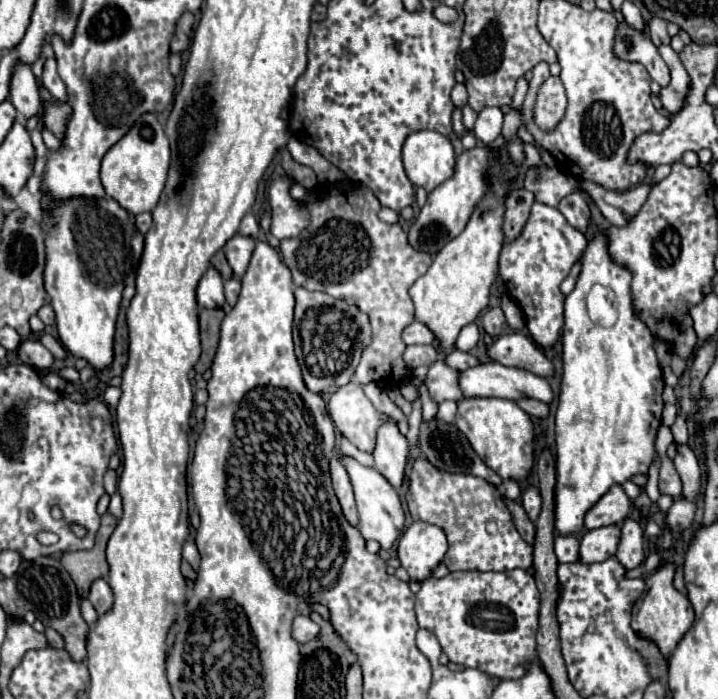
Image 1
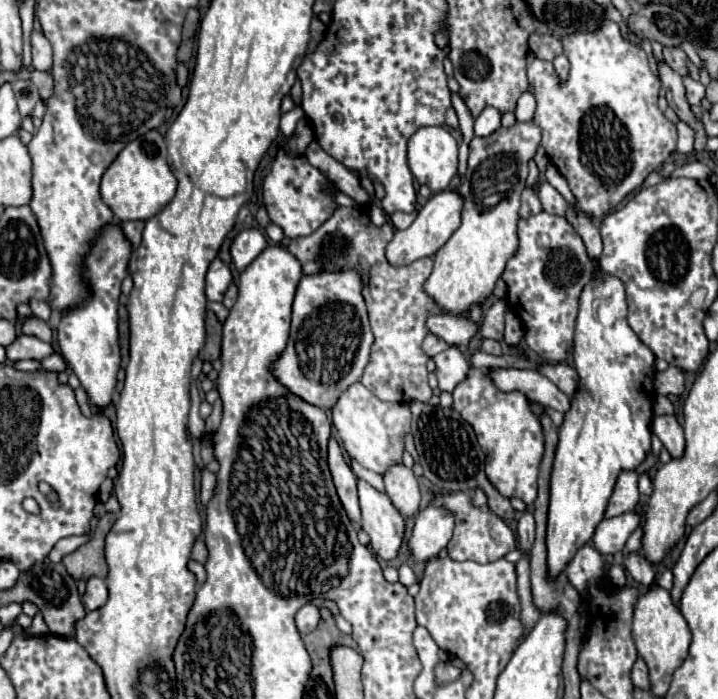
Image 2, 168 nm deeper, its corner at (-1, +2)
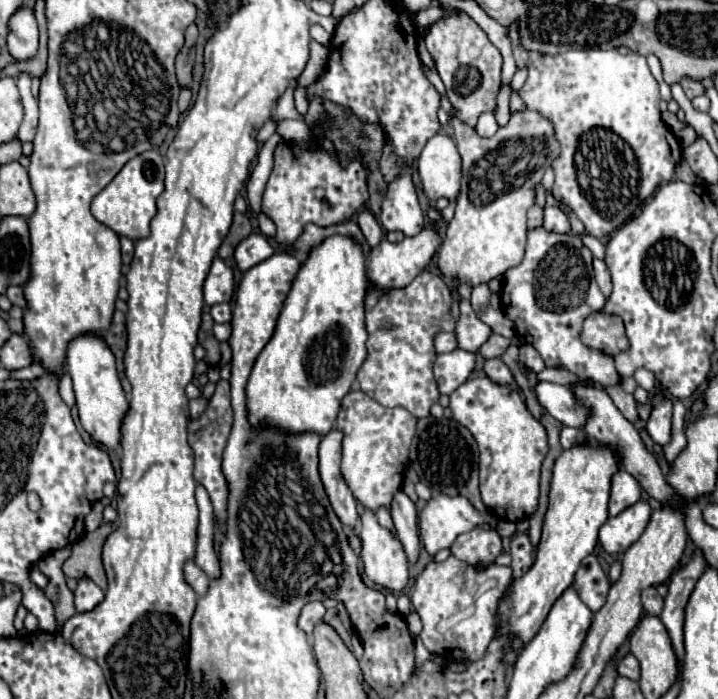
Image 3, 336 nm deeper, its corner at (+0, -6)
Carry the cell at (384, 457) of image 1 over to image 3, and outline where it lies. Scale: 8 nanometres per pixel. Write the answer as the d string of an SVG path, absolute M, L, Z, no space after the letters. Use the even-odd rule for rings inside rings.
M398 491L394 495L394 501L390 503L390 513L394 519L396 535L404 545L404 551L408 555L408 561L416 561L420 553L420 539L418 539L418 511L412 499L404 493Z

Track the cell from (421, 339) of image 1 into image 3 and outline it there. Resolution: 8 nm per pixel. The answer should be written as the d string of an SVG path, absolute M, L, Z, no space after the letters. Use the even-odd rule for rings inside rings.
M464 299L464 309L460 309L460 317L454 329L458 347L470 353L476 353L480 345L490 337L490 333L492 329L476 317L476 313L470 307L470 301Z

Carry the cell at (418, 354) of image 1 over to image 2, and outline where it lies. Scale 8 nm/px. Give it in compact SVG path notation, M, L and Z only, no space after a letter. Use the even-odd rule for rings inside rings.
M427 335L425 341L423 341L423 351L425 351L429 357L445 351L447 347L449 347L449 345L447 345L441 337L437 337L437 335Z

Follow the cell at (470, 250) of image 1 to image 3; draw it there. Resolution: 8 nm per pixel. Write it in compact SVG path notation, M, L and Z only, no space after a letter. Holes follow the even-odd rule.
M442 97L442 109L452 117L454 139L458 139L458 151L462 157L462 189L456 201L456 213L446 229L446 239L438 251L438 269L444 277L454 279L454 283L464 283L476 287L480 283L488 283L494 277L504 275L506 269L516 267L524 257L526 245L526 211L534 205L534 185L540 183L546 161L550 165L550 157L558 157L558 141L554 137L552 123L536 111L520 111L512 113L506 127L500 127L496 135L490 139L478 137L478 133L462 125L458 117L454 117L454 107L446 97Z

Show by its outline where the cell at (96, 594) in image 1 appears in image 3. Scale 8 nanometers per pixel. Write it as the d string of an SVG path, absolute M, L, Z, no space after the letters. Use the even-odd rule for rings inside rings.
M86 577L78 581L78 589L76 589L76 611L78 613L92 611L102 599L104 599L104 591L96 583L92 583Z

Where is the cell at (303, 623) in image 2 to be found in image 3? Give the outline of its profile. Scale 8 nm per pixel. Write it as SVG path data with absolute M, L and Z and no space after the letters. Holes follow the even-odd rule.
M312 601L312 603L306 603L304 609L302 609L302 615L298 619L298 627L306 633L306 635L312 635L314 631L314 625L318 625L318 621L322 621L326 609L320 601Z

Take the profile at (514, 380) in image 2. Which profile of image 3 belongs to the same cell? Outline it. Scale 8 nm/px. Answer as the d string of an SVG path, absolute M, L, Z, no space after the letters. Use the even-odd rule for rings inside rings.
M540 381L536 387L536 397L538 403L560 423L568 425L568 427L584 427L586 419L588 419L588 411L586 407L582 407L574 393L570 391L570 387L564 385L556 385L556 383L546 383Z

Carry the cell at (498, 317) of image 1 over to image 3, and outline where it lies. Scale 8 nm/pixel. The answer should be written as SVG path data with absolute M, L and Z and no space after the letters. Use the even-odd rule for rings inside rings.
M492 333L492 335L488 337L488 341L480 347L480 353L482 353L484 359L500 357L500 355L506 351L506 347L508 347L510 343L512 343L512 339L506 339L506 337L498 335L498 333Z

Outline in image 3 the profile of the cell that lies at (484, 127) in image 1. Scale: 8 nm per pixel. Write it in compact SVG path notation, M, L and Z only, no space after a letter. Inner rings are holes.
M482 113L482 117L478 119L478 125L476 125L476 133L480 137L492 137L496 131L498 131L498 123L494 119L494 113Z

